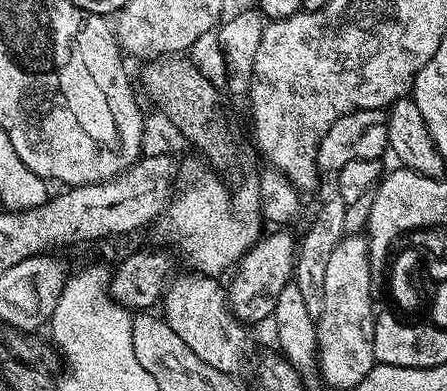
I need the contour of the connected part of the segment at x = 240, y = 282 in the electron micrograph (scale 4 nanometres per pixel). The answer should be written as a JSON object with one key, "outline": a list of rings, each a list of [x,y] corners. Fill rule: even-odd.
{"outline":[[[278,228],[274,232],[275,234],[267,233],[259,238],[258,243],[238,261],[236,267],[238,275],[228,282],[230,310],[244,324],[267,321],[276,308],[280,292],[294,277],[296,238],[293,238],[289,234],[290,230],[286,228]]]}

